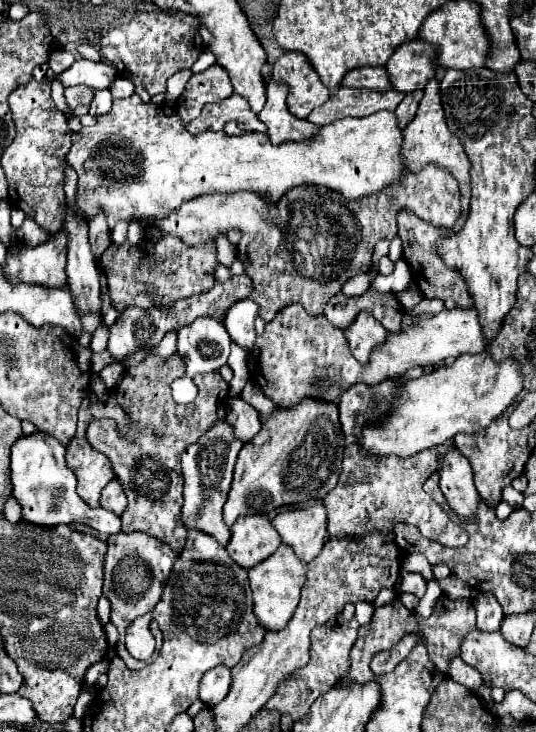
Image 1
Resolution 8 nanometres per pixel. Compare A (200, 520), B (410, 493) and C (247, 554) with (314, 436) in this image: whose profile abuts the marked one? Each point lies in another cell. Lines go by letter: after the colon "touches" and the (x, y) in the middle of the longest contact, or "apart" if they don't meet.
A: touches (229, 489)
B: touches (339, 474)
C: touches (247, 515)

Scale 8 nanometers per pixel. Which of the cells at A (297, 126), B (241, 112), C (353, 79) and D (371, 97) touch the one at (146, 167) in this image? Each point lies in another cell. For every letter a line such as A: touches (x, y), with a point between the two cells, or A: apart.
A: touches (290, 140)
B: touches (202, 131)
C: apart
D: touches (357, 117)

